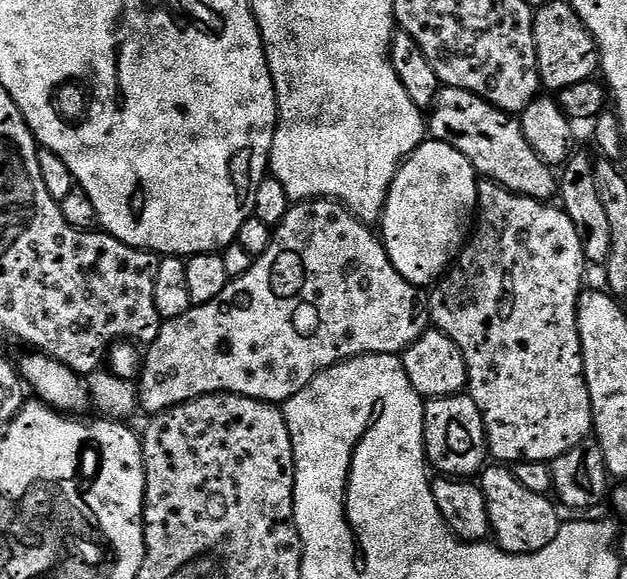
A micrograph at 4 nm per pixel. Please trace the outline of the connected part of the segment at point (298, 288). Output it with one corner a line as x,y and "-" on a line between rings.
313,198
306,202
294,203
285,220
281,220
281,224
274,227
269,248
265,248
262,256
252,261
245,276
231,279
225,292
221,292
217,300
209,300
209,304
204,306
192,306
181,316
164,321
157,340
150,342
145,350
143,373
137,379
138,405
143,410
147,409
148,415
154,416
162,414
170,406
180,406
190,398
199,398
203,394
240,394
262,402
285,404
290,398
297,396
297,392
301,392
305,384
314,380
319,371
327,370
339,362
346,362
348,358
359,358
363,354
402,355
403,351
409,348
409,344
417,341
432,325
429,302
420,287
409,284
409,280
405,280
401,272
393,268
382,241
377,237
376,231
374,234
371,230
374,229
355,217
341,202
329,198

